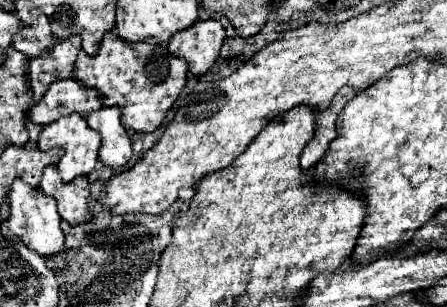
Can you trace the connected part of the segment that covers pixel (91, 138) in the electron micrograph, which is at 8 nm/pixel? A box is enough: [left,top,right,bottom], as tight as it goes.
[38,115,100,183]

